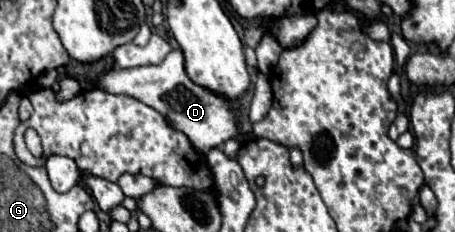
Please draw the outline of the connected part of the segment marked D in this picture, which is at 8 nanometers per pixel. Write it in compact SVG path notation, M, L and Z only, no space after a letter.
M172 50L162 64L156 66L144 66L144 68L128 68L128 70L110 70L98 80L98 88L104 88L112 94L128 94L138 98L140 102L148 104L150 108L158 110L172 128L178 132L184 132L190 140L190 144L206 154L208 150L224 144L230 138L244 140L242 134L238 134L236 128L236 112L232 110L232 102L226 98L216 96L214 92L196 86L184 70L184 56L180 50Z

